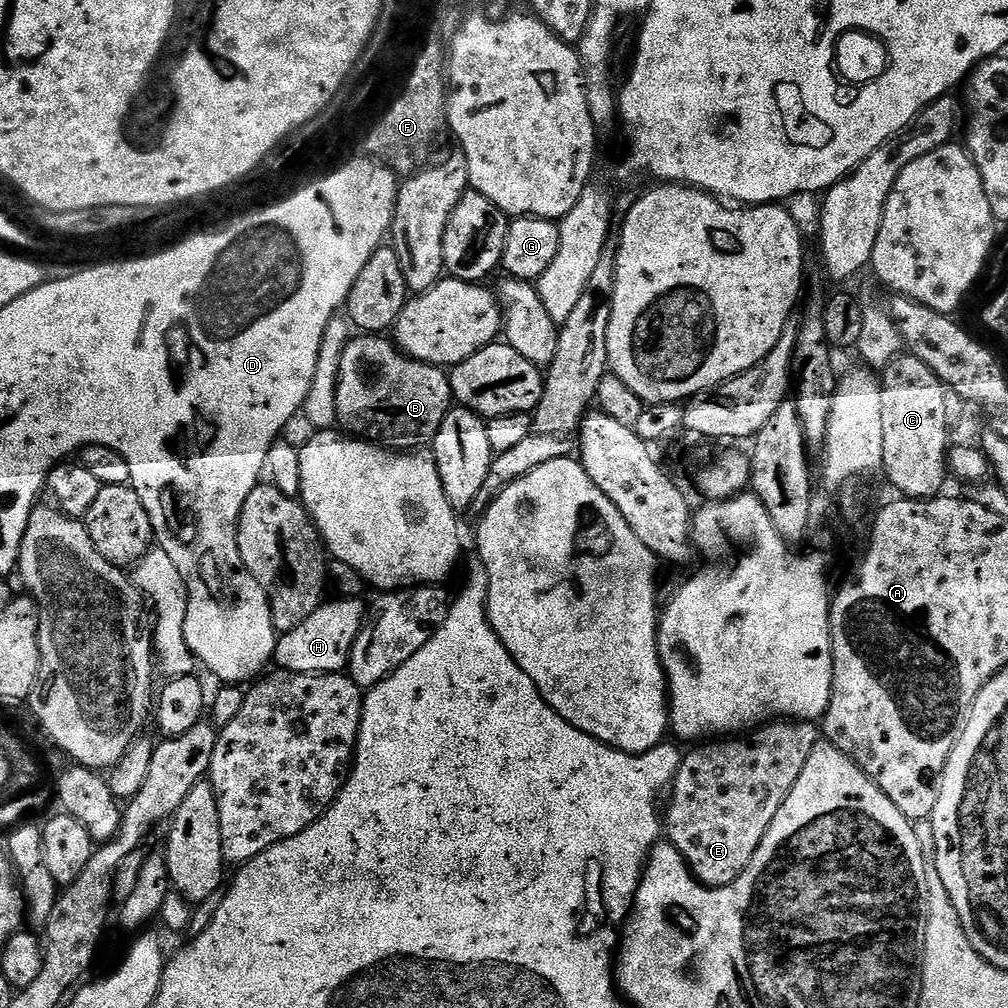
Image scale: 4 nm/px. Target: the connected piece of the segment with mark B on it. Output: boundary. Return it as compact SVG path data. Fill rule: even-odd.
M356 334L342 350L338 366L339 427L345 433L389 450L420 450L431 445L442 418L454 406L449 373L405 356L380 334Z

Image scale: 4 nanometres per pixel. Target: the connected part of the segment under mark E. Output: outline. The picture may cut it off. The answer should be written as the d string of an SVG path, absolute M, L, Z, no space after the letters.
M769 722L755 729L747 738L720 738L715 742L701 743L699 746L693 747L696 749L689 756L687 753L681 759L680 768L676 771L676 779L670 785L672 801L668 804L668 812L666 808L666 840L678 850L678 854L682 854L682 858L688 864L688 869L700 883L705 884L708 888L724 888L735 882L746 870L746 866L750 866L758 846L762 846L762 838L766 838L766 830L770 830L770 822L774 822L774 814L778 814L778 810L782 810L782 802L786 802L790 790L794 790L794 782L798 782L798 774L802 774L802 770L806 766L810 754L816 749L821 736L821 729L812 722Z

